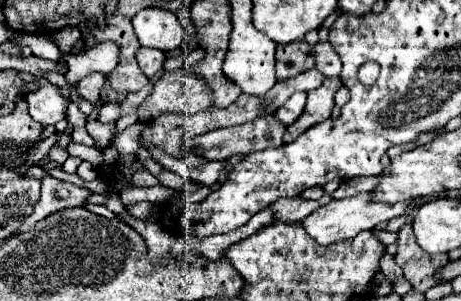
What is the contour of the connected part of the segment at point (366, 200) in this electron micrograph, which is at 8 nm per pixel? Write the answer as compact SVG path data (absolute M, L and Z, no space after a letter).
M359 193L355 197L347 197L347 199L339 199L339 201L329 201L327 205L319 207L317 211L313 211L309 217L305 217L303 229L307 231L307 235L317 243L317 245L331 245L337 241L345 241L345 239L353 239L359 231L365 229L373 229L381 223L387 223L393 217L403 215L409 209L409 203L377 203L371 199L371 193Z

